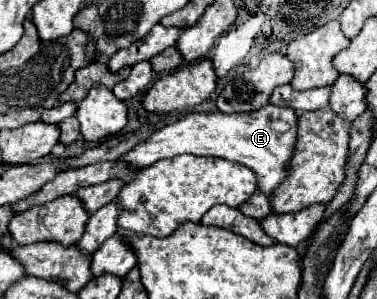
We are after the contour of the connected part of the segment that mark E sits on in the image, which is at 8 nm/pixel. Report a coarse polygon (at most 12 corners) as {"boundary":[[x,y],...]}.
{"boundary":[[187,113],[117,161],[219,157],[273,193],[293,157],[297,115]]}

